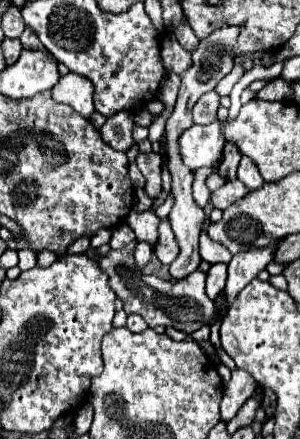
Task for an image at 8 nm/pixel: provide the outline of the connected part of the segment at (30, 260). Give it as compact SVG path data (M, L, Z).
M20 250L18 256L20 256L20 262L18 262L18 268L20 270L28 270L28 268L34 268L36 266L36 252Z

